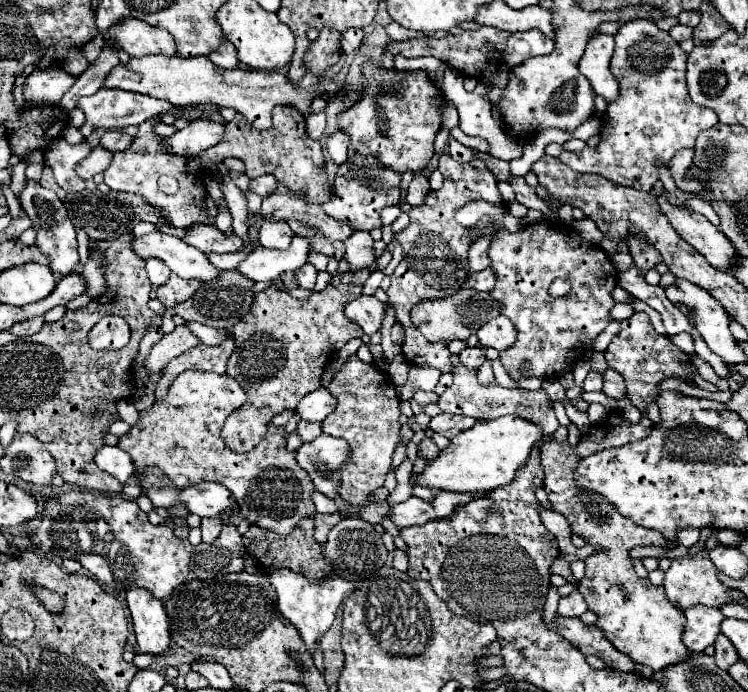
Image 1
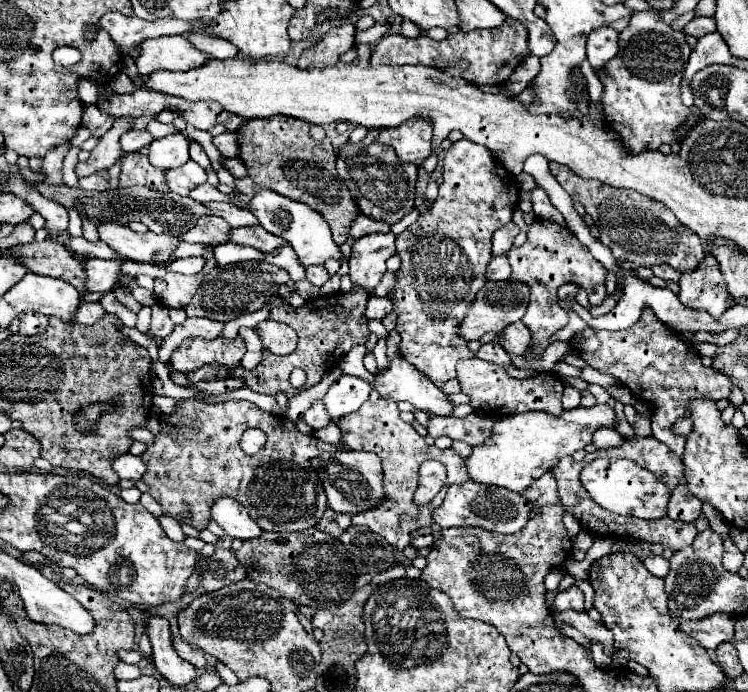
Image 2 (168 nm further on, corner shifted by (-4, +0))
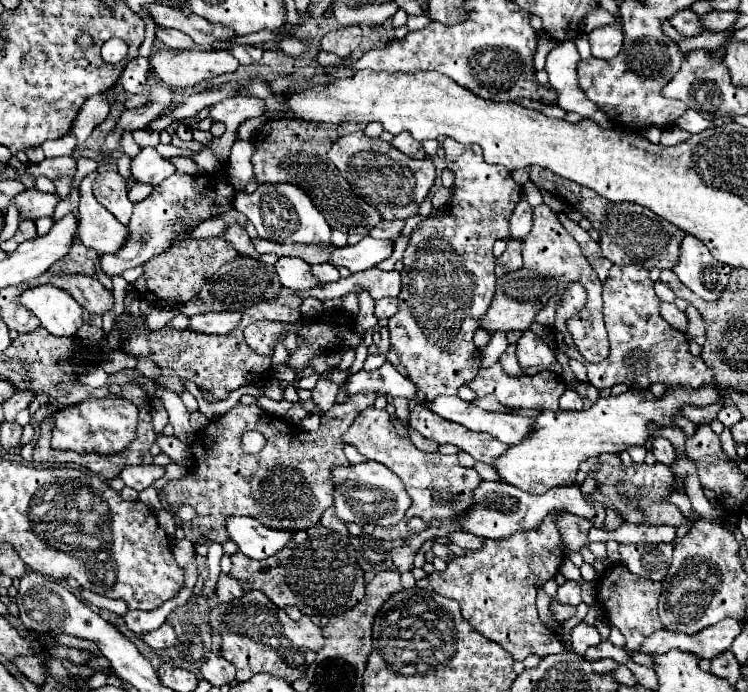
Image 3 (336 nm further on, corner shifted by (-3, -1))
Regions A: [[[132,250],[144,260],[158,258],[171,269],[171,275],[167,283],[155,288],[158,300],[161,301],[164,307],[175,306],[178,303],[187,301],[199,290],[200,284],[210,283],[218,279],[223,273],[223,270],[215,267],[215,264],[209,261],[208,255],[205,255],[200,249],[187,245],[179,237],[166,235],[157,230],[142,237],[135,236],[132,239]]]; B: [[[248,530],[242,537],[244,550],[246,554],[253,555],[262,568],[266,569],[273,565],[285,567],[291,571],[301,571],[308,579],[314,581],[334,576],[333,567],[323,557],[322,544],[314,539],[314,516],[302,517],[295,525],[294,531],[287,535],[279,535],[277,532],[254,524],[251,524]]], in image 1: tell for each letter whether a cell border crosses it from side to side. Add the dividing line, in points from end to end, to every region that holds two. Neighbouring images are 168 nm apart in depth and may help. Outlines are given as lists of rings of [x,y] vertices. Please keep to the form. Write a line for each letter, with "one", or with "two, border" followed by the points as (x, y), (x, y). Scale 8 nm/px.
A: two, border (171, 272), (175, 272), (180, 277), (186, 279), (196, 279), (200, 283)
B: one

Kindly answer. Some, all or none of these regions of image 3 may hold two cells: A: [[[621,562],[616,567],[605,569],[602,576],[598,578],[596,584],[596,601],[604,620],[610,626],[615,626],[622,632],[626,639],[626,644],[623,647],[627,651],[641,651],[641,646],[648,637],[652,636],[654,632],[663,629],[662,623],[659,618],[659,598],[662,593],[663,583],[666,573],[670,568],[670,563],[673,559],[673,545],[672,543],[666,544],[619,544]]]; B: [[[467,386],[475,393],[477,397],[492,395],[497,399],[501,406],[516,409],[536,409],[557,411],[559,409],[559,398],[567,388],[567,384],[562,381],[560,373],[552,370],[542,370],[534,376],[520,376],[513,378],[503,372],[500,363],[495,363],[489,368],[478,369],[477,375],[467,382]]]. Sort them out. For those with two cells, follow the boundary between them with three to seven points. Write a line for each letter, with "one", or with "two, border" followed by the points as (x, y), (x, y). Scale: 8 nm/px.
A: two, border (621, 565), (638, 576), (661, 582)
B: one

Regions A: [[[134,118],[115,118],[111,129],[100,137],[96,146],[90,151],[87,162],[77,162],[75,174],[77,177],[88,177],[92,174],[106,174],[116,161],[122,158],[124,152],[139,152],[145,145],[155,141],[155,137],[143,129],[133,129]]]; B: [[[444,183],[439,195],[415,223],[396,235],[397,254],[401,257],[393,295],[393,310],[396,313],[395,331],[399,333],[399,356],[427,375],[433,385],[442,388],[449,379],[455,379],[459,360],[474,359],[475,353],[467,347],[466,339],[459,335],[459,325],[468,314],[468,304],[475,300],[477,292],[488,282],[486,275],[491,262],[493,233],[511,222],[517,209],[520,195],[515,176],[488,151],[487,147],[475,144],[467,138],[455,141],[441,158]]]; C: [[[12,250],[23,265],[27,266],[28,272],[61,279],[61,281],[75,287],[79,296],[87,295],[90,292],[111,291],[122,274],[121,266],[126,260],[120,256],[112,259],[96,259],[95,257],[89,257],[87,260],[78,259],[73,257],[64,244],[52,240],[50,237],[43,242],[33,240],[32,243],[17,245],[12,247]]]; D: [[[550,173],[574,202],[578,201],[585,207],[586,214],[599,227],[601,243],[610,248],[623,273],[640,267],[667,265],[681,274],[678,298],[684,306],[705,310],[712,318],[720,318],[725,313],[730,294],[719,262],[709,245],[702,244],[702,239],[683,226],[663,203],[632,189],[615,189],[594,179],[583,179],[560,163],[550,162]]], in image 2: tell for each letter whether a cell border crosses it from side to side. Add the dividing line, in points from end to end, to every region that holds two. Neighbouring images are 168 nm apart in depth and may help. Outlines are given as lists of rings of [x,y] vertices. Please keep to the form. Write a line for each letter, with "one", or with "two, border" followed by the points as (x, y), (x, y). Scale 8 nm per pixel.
A: two, border (132, 129), (125, 132), (119, 139), (124, 151)
B: one
C: two, border (84, 260), (85, 283), (86, 288), (90, 291)
D: two, border (704, 244), (702, 261), (692, 270), (681, 274)

